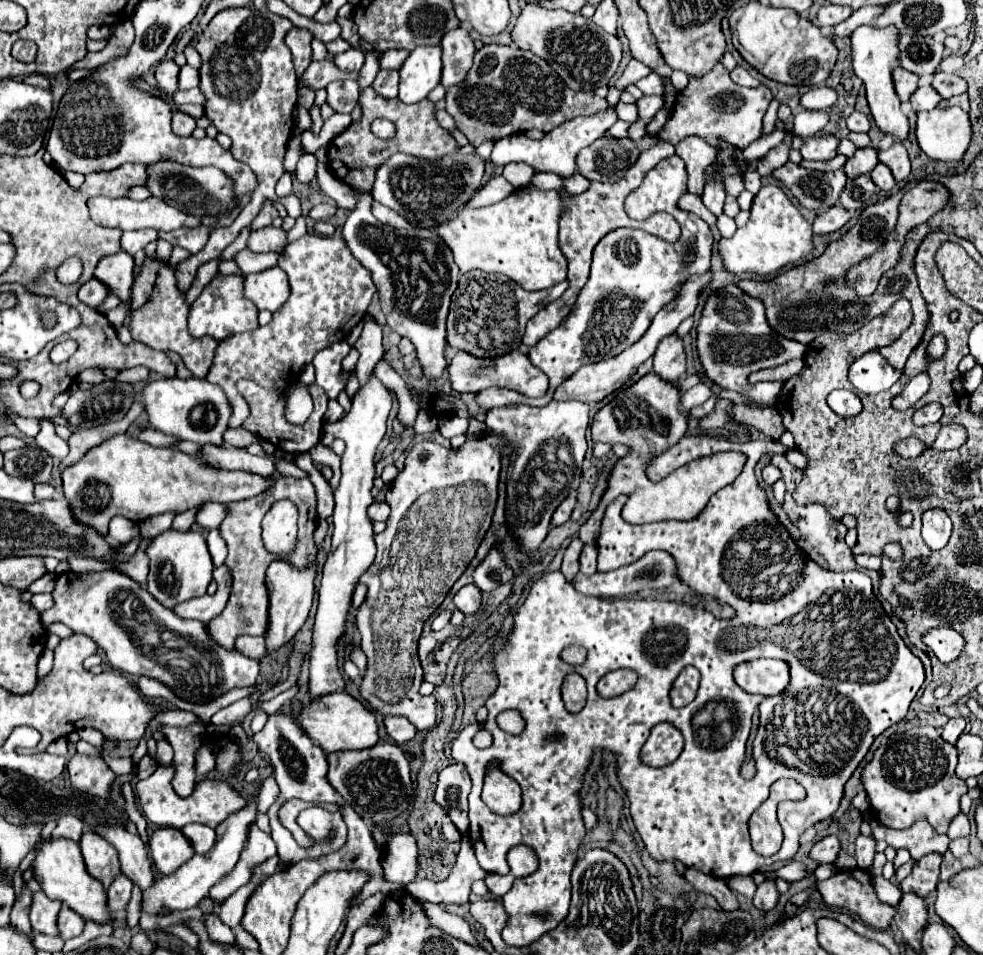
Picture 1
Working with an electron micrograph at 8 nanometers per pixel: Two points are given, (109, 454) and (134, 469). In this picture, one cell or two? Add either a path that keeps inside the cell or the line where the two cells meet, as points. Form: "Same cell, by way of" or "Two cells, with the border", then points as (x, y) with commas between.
Same cell, by way of (120, 454)

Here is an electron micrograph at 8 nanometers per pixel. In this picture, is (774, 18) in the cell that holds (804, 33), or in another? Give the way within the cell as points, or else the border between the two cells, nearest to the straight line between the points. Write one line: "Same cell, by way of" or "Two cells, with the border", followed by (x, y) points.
Same cell, by way of (790, 39)

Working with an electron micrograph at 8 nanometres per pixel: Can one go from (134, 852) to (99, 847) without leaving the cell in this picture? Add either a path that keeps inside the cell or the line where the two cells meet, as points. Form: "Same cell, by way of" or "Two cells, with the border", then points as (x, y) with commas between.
Two cells, with the border (95, 832), (98, 835), (104, 837), (104, 839), (107, 839), (118, 850), (118, 855), (121, 861), (122, 874)

